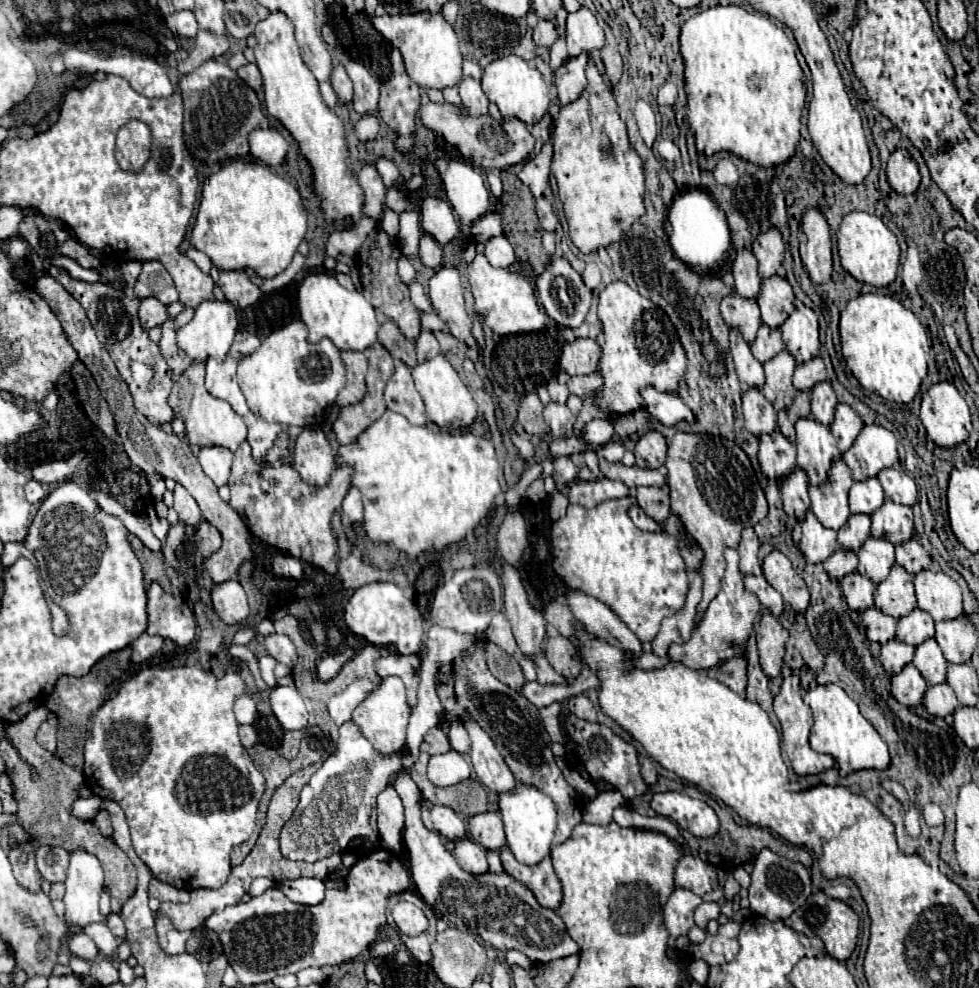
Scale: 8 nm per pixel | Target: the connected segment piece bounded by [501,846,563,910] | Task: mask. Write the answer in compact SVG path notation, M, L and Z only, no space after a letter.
M501 848L501 862L505 872L509 872L515 880L523 882L539 900L539 904L543 908L549 910L557 910L561 906L563 900L563 888L559 878L553 872L551 866L551 856L545 856L539 864L535 866L527 866L515 860L515 856L511 854L509 848Z

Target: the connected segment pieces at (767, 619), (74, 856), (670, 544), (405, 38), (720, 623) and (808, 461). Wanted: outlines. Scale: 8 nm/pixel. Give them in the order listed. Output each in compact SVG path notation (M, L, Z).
M761 610L761 620L757 628L757 646L759 646L763 672L769 678L781 672L787 638L789 638L789 632L781 626L781 622L767 610Z
M85 848L71 852L71 864L65 880L65 916L69 922L87 926L91 922L107 924L107 916L99 910L99 896L105 888L105 872L99 858Z
M635 496L605 500L603 504L591 510L571 504L567 508L565 518L553 522L551 528L551 544L555 556L553 570L571 590L583 590L585 594L597 598L599 602L605 602L641 642L651 642L659 632L661 620L683 608L689 590L689 578L683 556L677 546L679 544L677 538L667 532L655 534L639 530L629 518L629 508L635 504L637 504Z
M417 12L417 14L383 14L373 16L373 26L403 54L407 74L421 86L421 88L437 88L443 90L447 86L457 86L461 80L461 52L459 52L459 38L453 26L445 20L441 12Z
M729 548L725 552L725 560L727 560L727 570L725 570L725 576L721 580L721 590L715 596L715 600L709 604L701 624L697 624L689 642L685 642L681 646L671 644L669 654L663 660L657 658L653 652L647 652L637 662L633 662L633 668L659 670L667 662L681 662L687 668L701 670L701 668L711 668L713 664L717 664L717 660L721 660L721 656L733 656L733 652L743 652L745 650L745 640L749 638L749 632L753 628L753 620L755 620L757 612L761 610L761 604L759 604L757 596L753 592L747 592L745 586L743 586L743 574L739 570L737 552Z
M805 416L795 422L795 430L797 466L807 472L809 484L821 484L821 480L827 476L831 460L841 456L829 426L813 420L813 416Z

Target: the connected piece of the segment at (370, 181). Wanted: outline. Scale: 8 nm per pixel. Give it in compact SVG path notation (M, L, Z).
M367 164L359 170L357 174L359 178L359 184L365 192L365 206L363 206L363 212L367 216L373 216L373 218L381 218L383 216L383 202L385 202L385 184L377 172L377 168L373 164Z

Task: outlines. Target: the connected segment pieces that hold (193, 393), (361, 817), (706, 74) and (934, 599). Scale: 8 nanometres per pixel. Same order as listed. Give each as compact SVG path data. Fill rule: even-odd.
M195 362L181 374L181 378L175 382L175 396L177 396L177 402L173 406L175 414L185 422L187 438L191 444L223 446L223 448L229 448L231 452L235 452L237 446L247 438L247 426L241 420L241 416L237 416L227 402L223 402L207 392L203 380L205 380L205 362Z
M345 722L339 728L337 752L331 754L305 784L293 818L289 818L289 822L281 830L281 854L289 860L315 862L341 852L357 836L367 838L363 850L379 846L375 800L379 792L383 792L393 782L393 776L401 770L401 758L401 752L377 752L373 744L361 734L355 722Z
M715 6L699 12L681 28L681 56L685 60L685 90L689 96L687 118L699 152L715 154L727 150L765 168L783 164L795 154L807 90L793 44L769 16L751 14L741 6Z
M921 570L913 578L915 592L917 592L917 606L933 616L933 620L951 620L953 616L961 616L963 604L961 604L961 590L959 584L947 576L945 572L933 572L933 570Z

